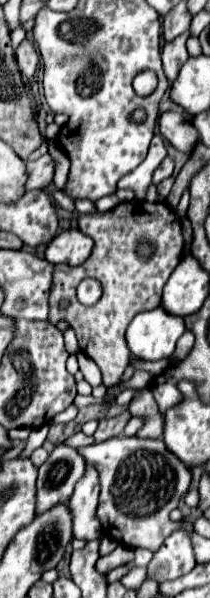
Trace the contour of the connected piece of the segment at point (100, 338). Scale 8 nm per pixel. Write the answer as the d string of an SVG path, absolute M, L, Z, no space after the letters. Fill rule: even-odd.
M121 202L107 212L79 214L79 230L95 240L91 256L77 268L55 266L53 270L53 292L49 292L49 322L57 324L65 318L77 334L81 352L85 352L101 370L103 380L119 380L129 366L131 352L125 342L125 330L135 314L143 310L153 310L161 302L163 286L167 284L171 272L183 258L183 236L181 222L165 202ZM139 236L149 236L155 242L155 256L151 260L141 260L135 252ZM83 278L95 278L101 284L101 298L93 306L83 306L77 300L77 286ZM69 298L71 306L59 310L59 300Z

